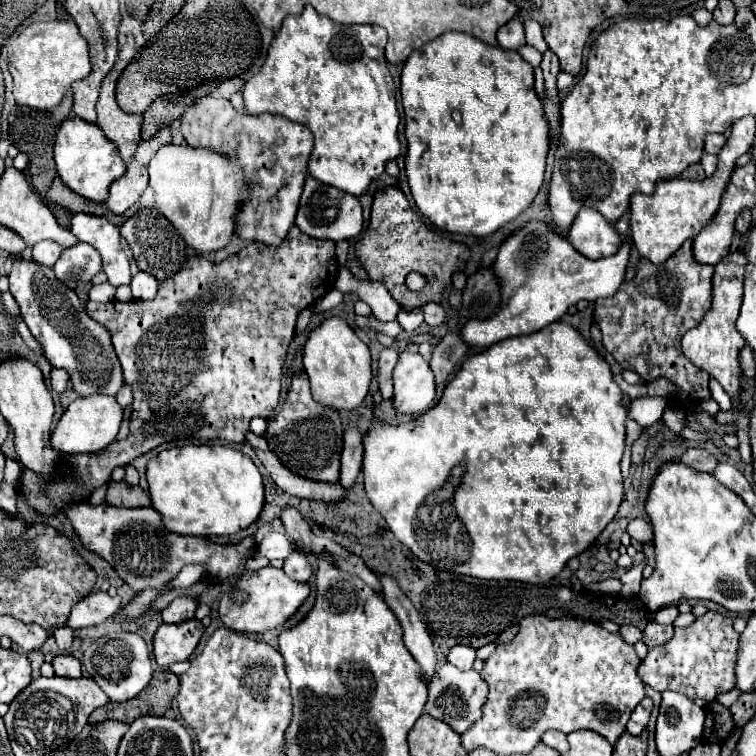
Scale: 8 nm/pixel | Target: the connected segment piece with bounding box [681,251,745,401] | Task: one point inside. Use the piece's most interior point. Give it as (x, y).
(714, 345)

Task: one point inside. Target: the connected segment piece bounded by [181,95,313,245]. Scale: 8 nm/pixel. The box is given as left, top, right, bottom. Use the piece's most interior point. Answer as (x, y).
(273, 151)

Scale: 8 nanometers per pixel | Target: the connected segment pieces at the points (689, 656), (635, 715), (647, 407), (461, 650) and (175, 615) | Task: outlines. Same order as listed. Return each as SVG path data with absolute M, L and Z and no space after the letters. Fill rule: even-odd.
M711 613L697 617L689 627L675 629L671 641L663 647L649 649L647 657L639 665L639 677L645 685L655 691L677 691L685 697L703 699L711 703L717 695L727 693L735 687L735 655L737 655L739 633L733 629L733 621L727 615Z
M645 697L645 699L635 707L635 711L631 713L629 723L627 723L627 731L631 731L631 735L639 735L639 733L647 727L651 709L653 709L653 701L651 701L651 697Z
M641 397L631 401L629 417L635 419L642 427L649 427L661 419L667 399L663 397Z
M455 645L449 655L447 655L447 661L451 665L455 665L457 669L471 669L473 667L473 661L475 661L475 649L467 647L467 645Z
M179 595L175 597L163 611L163 621L165 623L183 623L195 617L195 611L201 603L201 597L193 597L193 595Z

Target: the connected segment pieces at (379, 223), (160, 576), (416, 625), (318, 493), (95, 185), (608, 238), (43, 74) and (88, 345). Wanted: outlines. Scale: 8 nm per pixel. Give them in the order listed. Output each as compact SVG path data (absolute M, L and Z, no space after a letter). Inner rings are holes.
M387 187L375 195L371 221L367 231L357 241L357 257L363 263L369 279L381 281L393 299L405 309L419 309L429 301L441 303L445 289L451 285L451 277L455 271L463 271L469 259L469 249L461 243L453 243L449 237L439 235L429 229L411 209L407 197L397 187ZM409 271L419 271L427 277L427 285L423 291L409 291L405 285L405 277Z
M81 503L81 507L71 507L65 517L69 517L73 529L81 537L83 547L99 553L105 561L109 561L119 573L121 581L131 585L133 591L141 591L143 587L163 587L189 563L207 565L213 581L227 579L241 571L241 559L253 547L253 539L243 539L237 545L217 545L203 537L171 533L163 527L159 513L153 507L127 509L111 507L107 503L97 507Z
M379 575L381 581L381 595L385 603L391 607L391 611L397 615L401 627L403 627L403 641L409 649L409 653L415 657L415 661L423 669L423 681L429 683L431 675L437 669L437 657L435 657L435 647L429 637L429 631L425 623L419 617L419 611L413 607L413 603L407 599L397 581L391 575Z
M253 433L247 435L247 443L255 449L257 457L261 459L261 463L265 465L265 469L269 471L271 479L287 493L295 495L295 497L303 497L303 499L313 499L313 501L323 501L323 503L339 503L339 499L343 499L347 495L347 489L341 487L339 483L319 483L319 481L311 481L305 477L295 475L293 471L289 471L277 457L275 453L269 449L269 443L265 441L265 437L257 437Z
M77 117L65 119L55 137L55 163L61 181L77 195L95 203L105 203L109 185L125 173L125 163L123 159L119 159L115 145L107 143L107 137L95 123L87 123Z
M591 207L579 211L567 239L587 259L609 257L621 245L621 235Z
M71 19L31 23L17 39L11 41L9 71L15 81L13 97L17 105L49 111L61 103L73 81L79 81L89 73L87 41L81 37L75 21Z
M23 259L13 265L9 285L9 291L21 309L23 321L27 323L31 335L41 343L45 359L53 367L69 371L71 385L77 395L117 395L123 387L123 373L111 345L111 333L87 315L87 309L77 293L59 283L51 267L39 267L37 263Z

